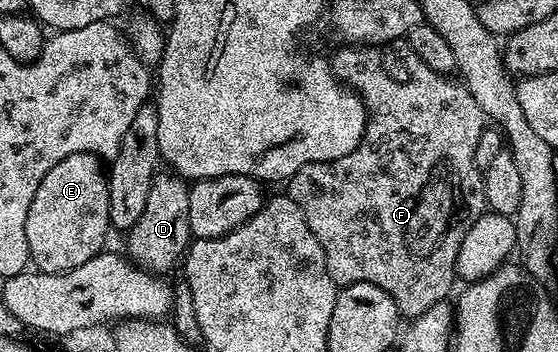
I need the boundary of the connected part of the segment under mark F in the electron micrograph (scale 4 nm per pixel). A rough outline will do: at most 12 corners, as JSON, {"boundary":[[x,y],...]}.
{"boundary":[[404,41],[342,45],[348,157],[288,194],[339,285],[414,320],[487,210],[484,116]]}

